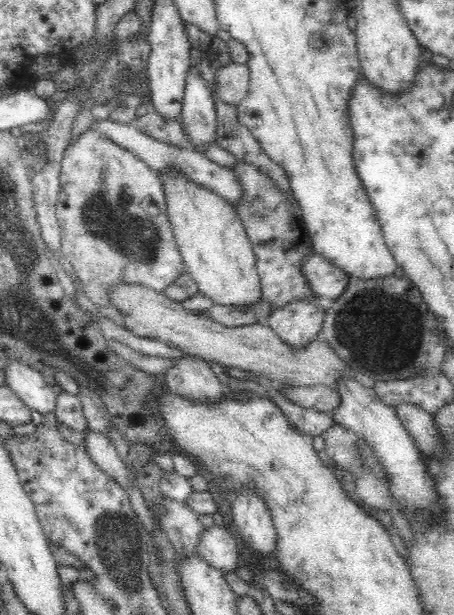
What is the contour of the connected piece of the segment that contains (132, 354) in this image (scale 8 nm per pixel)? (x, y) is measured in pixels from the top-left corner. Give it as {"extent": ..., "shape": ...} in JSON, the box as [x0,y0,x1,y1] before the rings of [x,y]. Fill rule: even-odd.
{"extent":[107,340,175,376],"shape":[[[107,340],[109,348],[111,348],[118,356],[127,360],[132,366],[137,369],[155,376],[167,373],[175,365],[174,358],[160,357],[160,356],[146,356],[140,352],[130,349],[128,346],[118,342],[118,340]]]}

